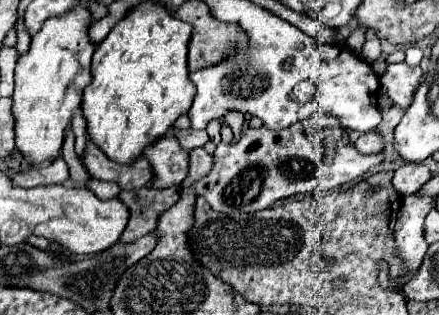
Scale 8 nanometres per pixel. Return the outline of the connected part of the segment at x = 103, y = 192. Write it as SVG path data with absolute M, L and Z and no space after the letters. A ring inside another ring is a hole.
M87 179L85 181L85 187L87 189L93 189L101 199L111 199L111 197L117 197L121 187L117 183L111 183L111 181L99 181L99 179Z

